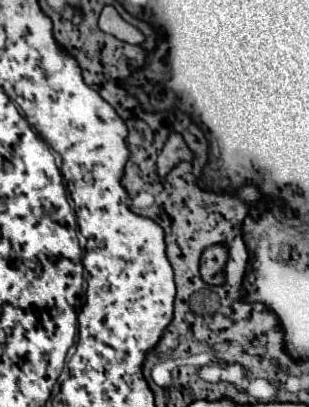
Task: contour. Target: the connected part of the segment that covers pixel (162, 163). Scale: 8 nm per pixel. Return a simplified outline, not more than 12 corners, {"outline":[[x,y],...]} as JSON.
{"outline":[[171,132],[157,156],[155,170],[167,176],[191,148],[179,132]]}

